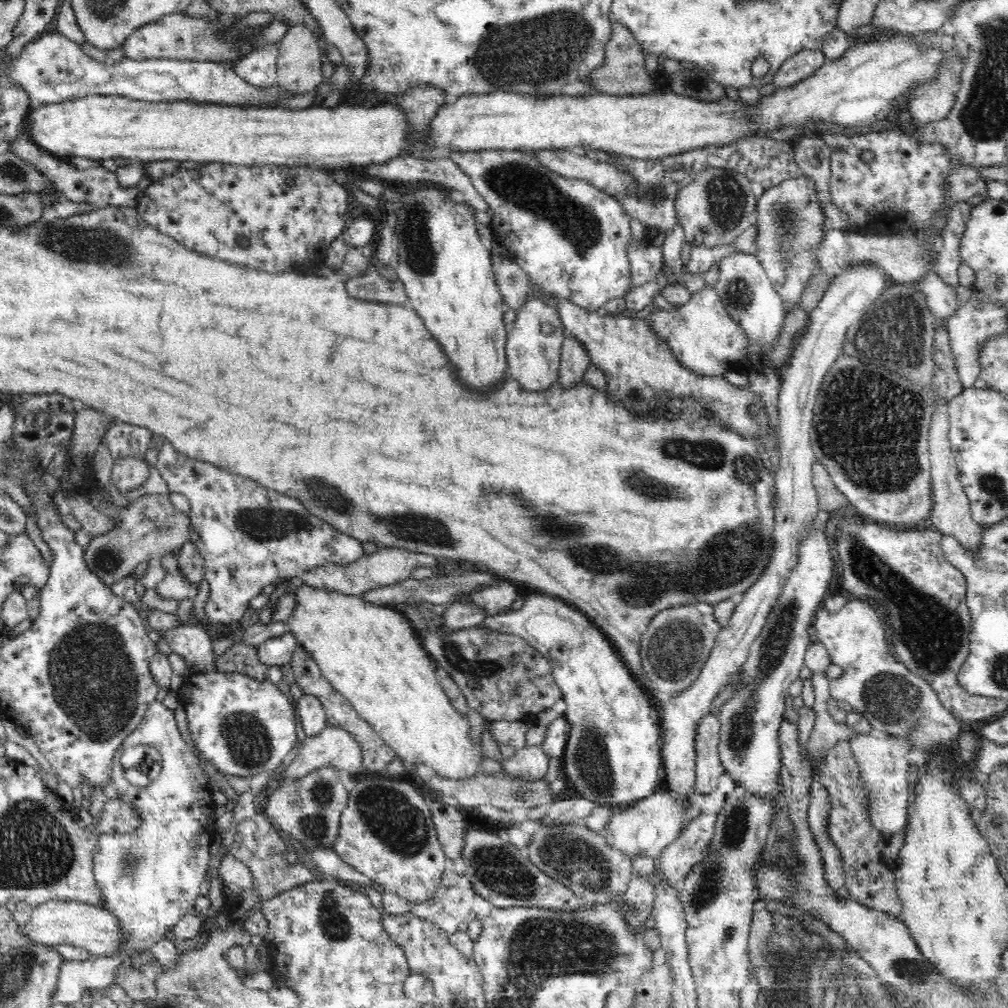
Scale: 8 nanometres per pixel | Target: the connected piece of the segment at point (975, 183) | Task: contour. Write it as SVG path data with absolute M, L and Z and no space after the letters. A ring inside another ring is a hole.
M956 161L954 170L947 177L947 194L954 203L967 202L972 196L987 196L986 180L980 177L978 169L967 168Z

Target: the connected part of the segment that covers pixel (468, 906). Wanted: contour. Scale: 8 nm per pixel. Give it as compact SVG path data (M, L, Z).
M462 875L457 885L446 887L441 884L432 898L426 899L417 905L410 904L410 912L422 920L435 924L440 930L443 930L450 936L458 931L458 926L467 920L470 912L475 912L474 907L480 906L480 904L477 905L477 901L474 904L474 900L476 900L474 899L475 895L476 892L473 889L472 883L470 883L470 879Z

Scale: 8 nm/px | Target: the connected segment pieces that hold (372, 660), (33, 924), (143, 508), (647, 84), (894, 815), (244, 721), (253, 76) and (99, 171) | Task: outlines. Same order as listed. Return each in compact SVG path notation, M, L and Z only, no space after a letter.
M305 584L296 589L295 596L298 604L287 622L299 648L312 655L322 676L349 700L360 718L380 734L409 769L428 765L436 774L449 779L463 779L480 773L480 761L486 756L480 744L471 741L470 719L452 706L450 697L437 681L438 663L433 661L410 620L398 608L377 606L358 595L311 588Z
M49 900L37 906L25 925L19 931L30 940L41 945L54 947L68 944L85 948L94 956L115 955L121 949L123 934L116 916L104 906L92 906L78 901Z
M143 495L118 509L120 524L110 532L94 537L84 554L88 568L108 587L131 576L142 562L158 563L167 554L179 552L190 538L190 517L174 507L169 496Z
M614 23L610 42L606 44L606 62L600 68L594 68L590 72L590 85L595 92L611 95L640 95L656 93L654 74L645 68L644 53L640 49L640 43L636 42L630 29L622 26L622 23Z
M874 728L869 734L858 734L848 743L850 743L852 753L860 767L860 779L862 779L864 787L868 789L868 801L870 801L868 817L870 817L872 825L880 829L880 832L884 833L884 837L889 840L893 834L904 829L908 824L912 792L907 775L911 764L906 759L906 755L914 749L913 744L910 739L904 737L896 739L896 737Z
M206 672L188 674L177 692L185 708L191 738L204 759L212 762L223 774L242 778L276 770L296 745L296 720L291 697L284 695L278 686L265 679L259 682L238 672Z
M279 43L265 44L232 64L234 71L252 86L270 88L277 84L278 50Z
M23 130L18 135L18 138L12 142L9 151L14 153L18 159L25 160L28 164L31 164L32 167L36 168L39 173L42 173L46 177L46 180L52 184L59 194L63 194L68 200L72 200L72 202L90 203L97 208L106 205L137 206L138 195L141 191L136 187L120 187L118 176L115 172L109 172L103 166L100 166L100 168L90 167L79 170L75 168L72 163L64 161L64 158L59 158L47 150L39 148L39 146L33 142L29 132Z

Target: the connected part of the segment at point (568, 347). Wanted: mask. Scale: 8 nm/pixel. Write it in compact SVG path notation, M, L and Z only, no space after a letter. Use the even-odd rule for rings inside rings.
M566 336L563 340L561 362L559 366L559 383L564 389L575 388L581 384L586 370L591 366L588 353L573 336Z

